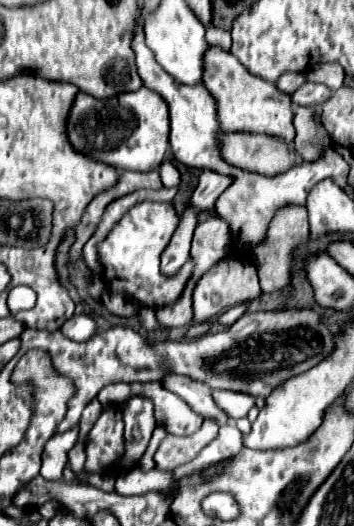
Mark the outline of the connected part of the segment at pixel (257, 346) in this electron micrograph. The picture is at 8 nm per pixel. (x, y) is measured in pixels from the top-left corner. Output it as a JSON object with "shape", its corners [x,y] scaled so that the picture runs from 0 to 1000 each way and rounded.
{"shape":[[[732,589],[692,593],[658,620],[630,631],[590,631],[545,650],[494,646],[427,658],[398,635],[364,624],[308,624],[297,631],[274,631],[246,650],[206,650],[184,643],[172,631],[138,627],[93,627],[71,624],[54,635],[59,662],[54,669],[116,662],[144,673],[150,696],[206,722],[218,745],[195,764],[195,779],[184,798],[167,806],[161,821],[189,821],[223,806],[229,779],[251,760],[274,753],[274,745],[302,726],[410,726],[449,722],[466,703],[483,703],[511,715],[534,715],[545,722],[590,730],[602,741],[658,741],[703,753],[754,757],[771,738],[799,730],[811,719],[867,707],[879,696],[895,696],[929,669],[941,639],[907,616],[901,597],[884,589]]]}

